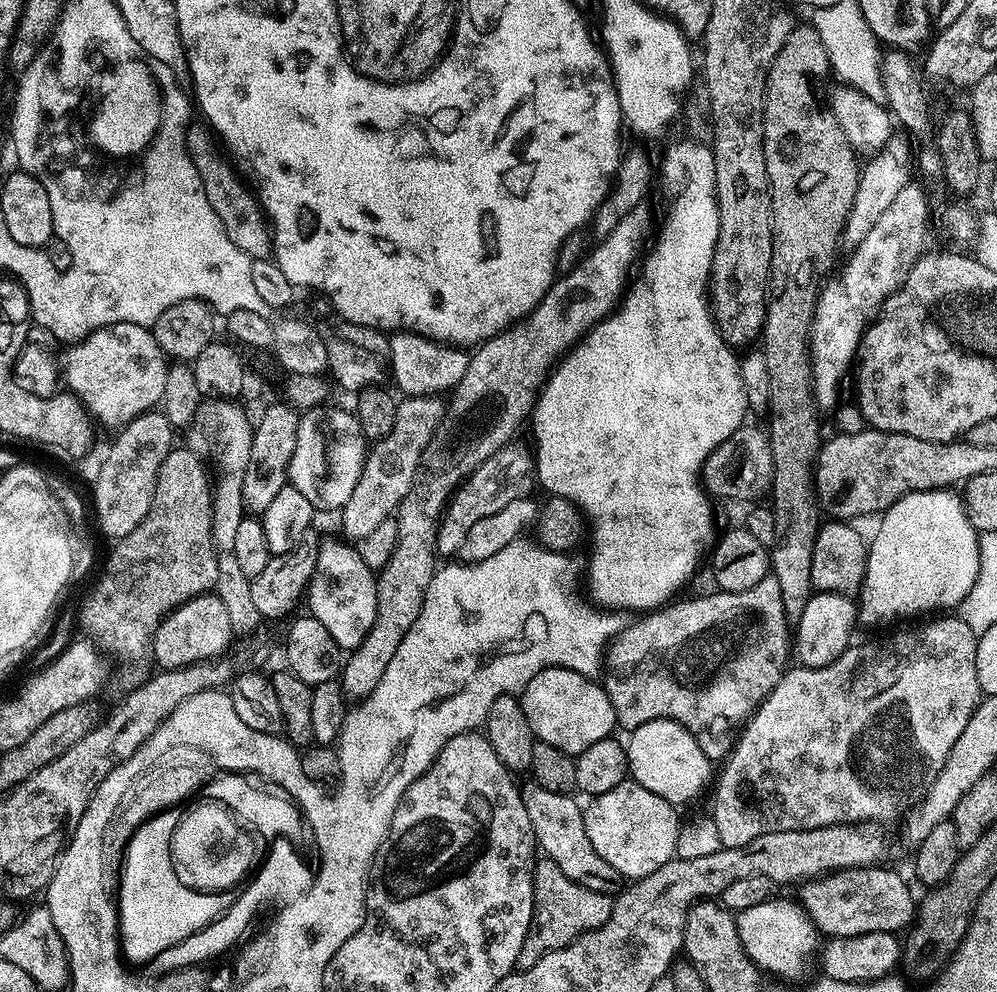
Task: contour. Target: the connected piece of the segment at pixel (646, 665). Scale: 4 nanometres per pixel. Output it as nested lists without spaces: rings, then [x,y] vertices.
[[[774,575],[761,576],[760,581],[752,588],[715,591],[709,596],[696,596],[693,600],[677,599],[675,602],[669,602],[633,619],[636,620],[633,624],[625,623],[620,631],[612,637],[605,651],[602,661],[602,683],[610,702],[614,706],[616,722],[621,729],[631,730],[655,720],[673,720],[681,724],[686,730],[690,730],[694,742],[698,742],[698,746],[702,746],[702,754],[706,754],[708,760],[720,762],[733,751],[734,737],[741,725],[753,715],[755,709],[764,703],[765,698],[775,690],[778,682],[786,675],[787,668],[784,667],[788,664],[788,656],[790,660],[790,621],[787,614],[784,613],[782,590],[778,590],[778,578]]]

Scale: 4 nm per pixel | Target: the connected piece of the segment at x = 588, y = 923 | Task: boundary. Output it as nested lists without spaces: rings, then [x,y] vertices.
[[[537,859],[532,868],[532,925],[528,928],[526,942],[522,942],[522,950],[518,950],[516,968],[532,968],[546,958],[546,954],[562,950],[582,934],[602,926],[612,916],[612,902],[613,897],[586,890],[586,886],[578,886],[578,882],[570,882],[570,878],[562,874],[558,862]]]

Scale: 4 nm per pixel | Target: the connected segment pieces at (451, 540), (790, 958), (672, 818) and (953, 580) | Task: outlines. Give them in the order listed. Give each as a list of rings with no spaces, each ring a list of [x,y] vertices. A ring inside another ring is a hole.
[[[516,442],[508,444],[507,447],[498,450],[492,457],[482,462],[455,491],[446,513],[438,524],[436,550],[441,557],[452,558],[459,553],[474,522],[479,522],[481,518],[490,518],[490,514],[498,514],[498,510],[502,510],[502,506],[510,506],[510,502],[533,495],[532,487],[538,484],[537,461],[531,451],[528,453],[517,444]]]
[[[795,899],[784,900],[781,904],[769,902],[750,906],[750,910],[742,910],[735,913],[736,925],[738,926],[738,938],[742,938],[742,946],[751,949],[752,936],[764,936],[764,944],[768,947],[769,956],[763,956],[760,952],[751,953],[752,961],[755,962],[761,973],[773,972],[776,976],[796,976],[804,968],[804,963],[808,960],[808,955],[815,953],[818,948],[818,932],[812,926],[806,927],[804,940],[800,937],[800,932],[796,929],[796,924],[792,920],[787,920],[784,916],[801,915],[802,908]]]
[[[631,778],[624,779],[614,790],[606,790],[606,794],[593,796],[584,808],[586,835],[594,845],[594,850],[618,870],[629,881],[646,878],[646,874],[654,874],[658,866],[666,866],[676,856],[678,836],[682,827],[682,819],[677,805],[666,802],[666,798],[658,798],[658,794],[646,790],[646,786],[636,783]]]
[[[937,490],[934,492],[907,492],[902,499],[894,502],[888,511],[879,517],[880,529],[876,537],[871,537],[870,551],[868,553],[867,574],[865,576],[864,608],[862,604],[862,620],[868,624],[876,624],[879,620],[896,620],[899,616],[920,616],[923,612],[932,612],[935,608],[955,609],[970,594],[970,586],[974,586],[974,578],[978,578],[978,566],[980,565],[980,538],[978,531],[968,520],[965,512],[965,503],[955,491]]]

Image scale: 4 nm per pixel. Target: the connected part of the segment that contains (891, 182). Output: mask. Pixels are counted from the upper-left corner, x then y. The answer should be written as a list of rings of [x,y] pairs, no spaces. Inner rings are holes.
[[[902,130],[895,131],[890,138],[871,159],[865,163],[861,171],[858,190],[855,192],[854,202],[848,212],[847,222],[841,232],[838,248],[841,253],[849,254],[857,249],[864,241],[864,237],[870,233],[876,221],[884,211],[890,207],[890,203],[913,179],[912,172],[908,168],[910,164],[910,140],[911,137]]]

